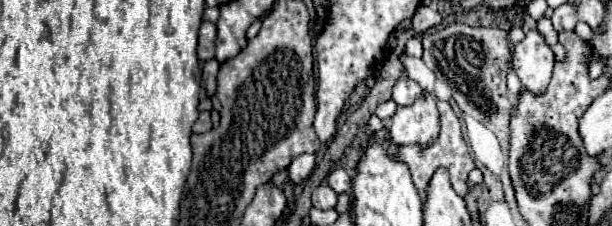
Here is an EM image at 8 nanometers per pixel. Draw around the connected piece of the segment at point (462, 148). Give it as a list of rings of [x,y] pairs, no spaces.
[[[438,99],[438,111],[440,111],[440,123],[442,123],[442,131],[440,131],[440,137],[434,145],[430,145],[428,149],[420,151],[418,145],[406,145],[406,147],[400,147],[394,155],[396,161],[402,161],[408,165],[410,173],[412,173],[412,181],[414,181],[414,187],[418,189],[420,193],[420,199],[422,203],[426,203],[426,187],[428,187],[428,181],[432,179],[434,171],[438,167],[446,167],[450,171],[450,181],[452,181],[452,187],[458,195],[466,195],[468,193],[468,173],[474,169],[474,161],[472,161],[472,155],[468,151],[468,145],[462,137],[462,127],[460,127],[460,119],[456,117],[456,113],[452,111],[450,103],[448,101],[442,101]]]

